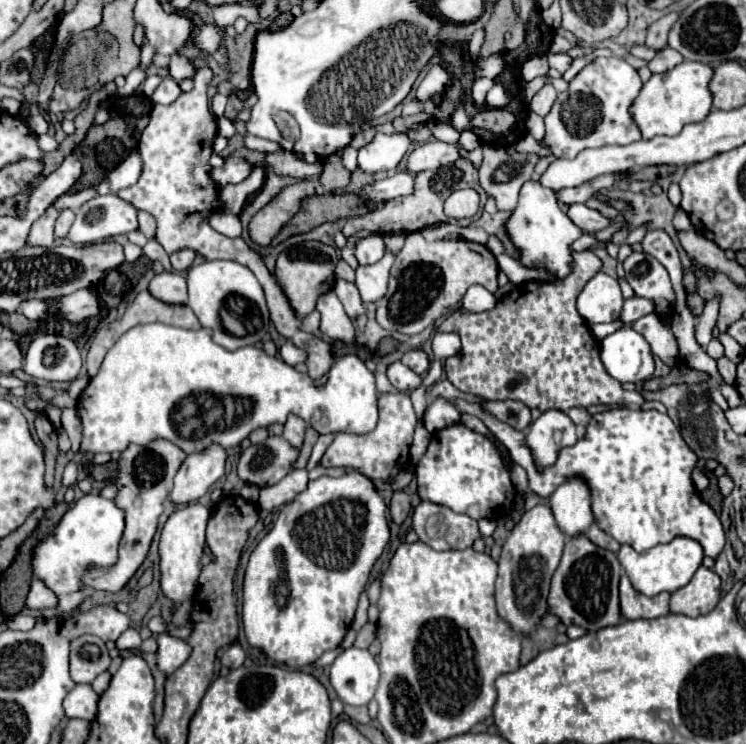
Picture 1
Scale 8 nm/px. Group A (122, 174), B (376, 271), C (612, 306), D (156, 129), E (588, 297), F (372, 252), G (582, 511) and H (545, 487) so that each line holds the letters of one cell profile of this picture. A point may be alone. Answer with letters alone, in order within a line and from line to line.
A
B
C E
D
F
G
H

